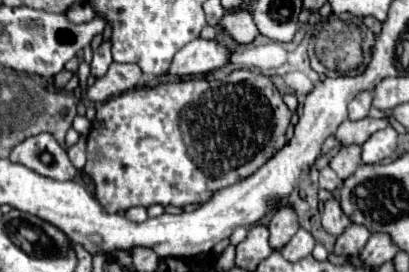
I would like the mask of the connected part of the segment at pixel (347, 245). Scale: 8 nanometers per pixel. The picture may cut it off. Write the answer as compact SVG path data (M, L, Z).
M350 224L336 240L334 252L338 256L356 256L360 254L360 250L364 248L364 244L368 242L368 236L372 232L364 226L364 224Z

